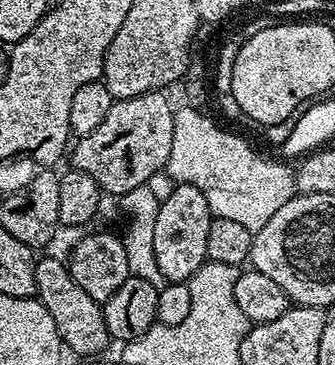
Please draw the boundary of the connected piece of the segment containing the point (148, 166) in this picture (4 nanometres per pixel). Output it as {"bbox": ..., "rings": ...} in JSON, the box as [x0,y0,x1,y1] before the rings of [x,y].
{"bbox":[70,90,175,196],"rings":[[[154,90],[148,94],[142,94],[136,98],[120,98],[111,105],[105,121],[89,136],[78,139],[70,151],[71,162],[76,171],[80,174],[87,174],[107,193],[122,196],[133,192],[133,188],[146,186],[152,180],[155,173],[162,171],[169,160],[169,148],[173,148],[173,120],[175,110],[167,99],[166,93]]]}

